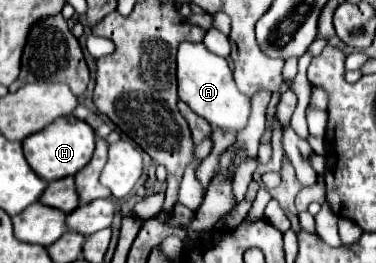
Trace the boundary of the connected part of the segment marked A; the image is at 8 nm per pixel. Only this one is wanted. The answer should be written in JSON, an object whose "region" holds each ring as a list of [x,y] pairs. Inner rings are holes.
{"region":[[[184,41],[178,47],[176,53],[176,65],[178,65],[178,97],[188,103],[188,107],[204,117],[210,125],[222,127],[226,131],[240,131],[246,127],[248,115],[250,115],[250,99],[242,95],[234,83],[232,71],[228,67],[228,61],[220,55],[214,55],[206,49],[204,43],[192,43]]]}

